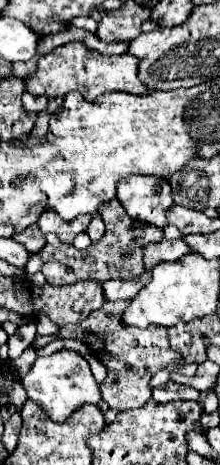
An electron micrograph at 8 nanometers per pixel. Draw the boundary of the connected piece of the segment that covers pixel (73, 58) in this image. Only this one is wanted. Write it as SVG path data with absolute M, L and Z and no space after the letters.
M69 42L69 44L55 48L47 56L39 58L37 72L25 80L25 88L29 94L47 96L47 98L65 96L77 90L89 102L94 102L105 92L131 92L131 94L153 92L153 88L149 88L137 78L137 66L139 66L139 60L131 54L103 56L97 50L87 48L83 42Z

